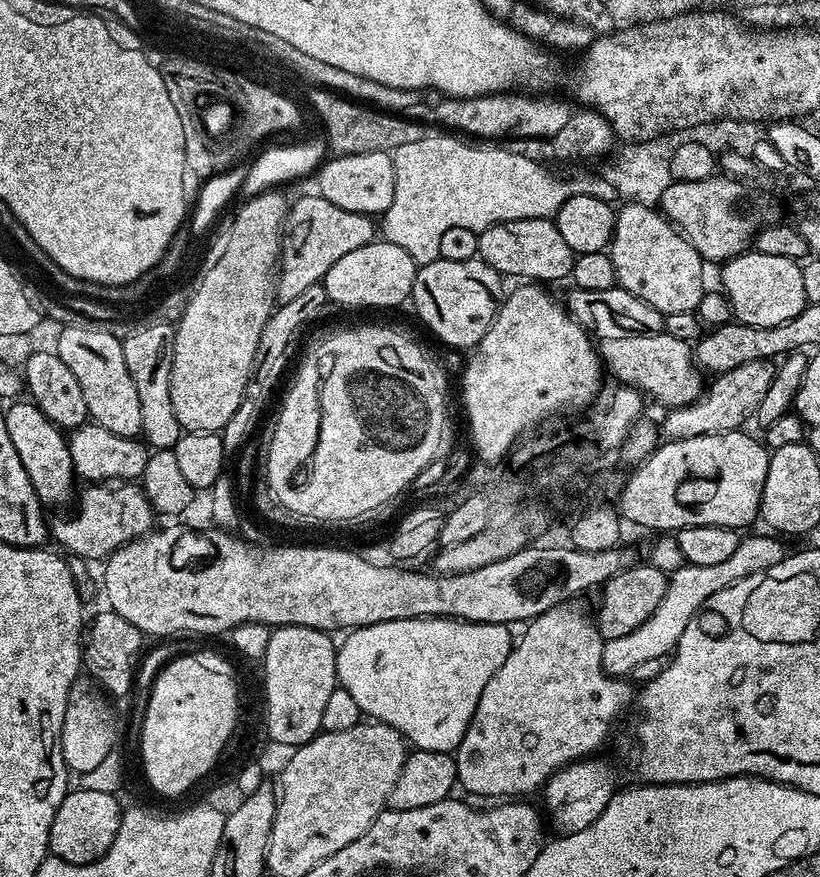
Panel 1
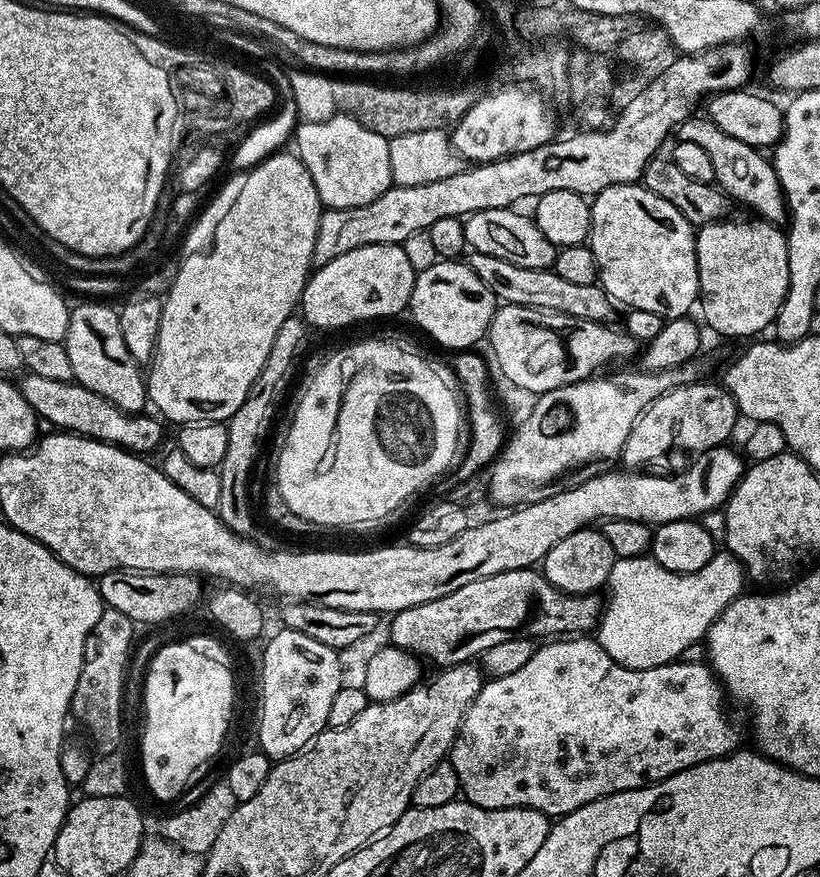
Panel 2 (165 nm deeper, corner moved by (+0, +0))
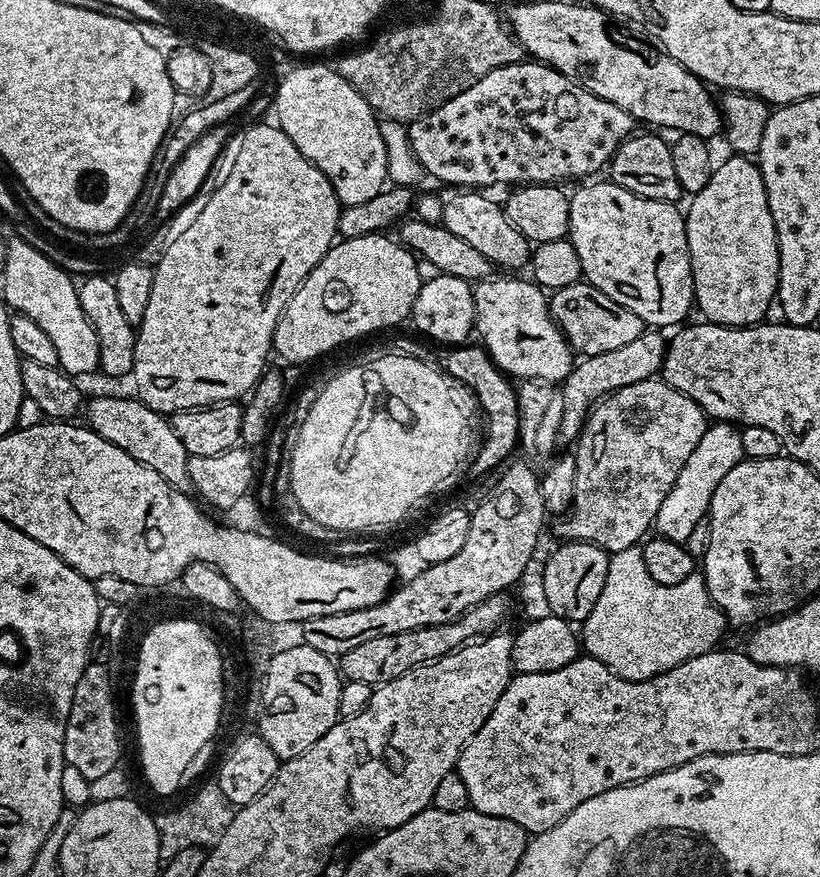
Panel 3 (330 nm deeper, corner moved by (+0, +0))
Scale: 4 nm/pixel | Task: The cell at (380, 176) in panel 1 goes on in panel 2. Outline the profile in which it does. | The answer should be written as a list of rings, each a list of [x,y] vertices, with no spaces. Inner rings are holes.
[[[341,114],[331,116],[329,120],[322,122],[301,123],[294,133],[294,139],[296,139],[295,155],[299,156],[306,166],[324,208],[366,206],[366,202],[374,202],[374,198],[378,198],[387,188],[393,187],[388,139],[382,134],[374,134],[374,130],[362,126],[362,122],[358,122],[353,116]]]

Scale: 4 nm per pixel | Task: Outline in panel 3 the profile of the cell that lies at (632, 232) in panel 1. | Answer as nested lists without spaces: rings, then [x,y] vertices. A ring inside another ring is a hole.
[[[588,182],[575,193],[570,196],[570,226],[568,227],[567,239],[571,240],[574,250],[578,250],[578,262],[582,262],[582,270],[584,271],[583,279],[587,283],[592,284],[598,290],[602,290],[602,294],[606,294],[606,298],[614,298],[614,302],[618,302],[618,306],[626,306],[626,310],[634,310],[634,314],[638,314],[638,318],[644,320],[645,325],[651,326],[656,330],[668,330],[671,324],[679,325],[681,322],[689,319],[688,311],[693,311],[694,297],[692,295],[692,271],[690,270],[690,254],[688,253],[688,243],[686,242],[686,230],[684,229],[685,213],[676,209],[675,203],[666,200],[651,200],[650,198],[642,198],[638,194],[630,194],[630,190],[622,190],[622,186],[605,182],[605,184],[592,184],[596,182]]]

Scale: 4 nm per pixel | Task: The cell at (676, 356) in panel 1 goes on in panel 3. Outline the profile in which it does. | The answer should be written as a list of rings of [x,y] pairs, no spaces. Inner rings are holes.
[[[493,274],[475,281],[472,290],[476,307],[475,335],[480,335],[479,343],[509,377],[520,382],[562,382],[572,372],[574,353],[552,320],[549,297],[531,279],[515,280],[512,276],[515,275]]]

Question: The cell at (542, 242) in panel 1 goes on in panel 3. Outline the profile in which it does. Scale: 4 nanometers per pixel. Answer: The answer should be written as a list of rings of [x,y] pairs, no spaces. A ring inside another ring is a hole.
[[[460,190],[457,196],[444,201],[443,226],[450,234],[458,234],[470,246],[476,247],[488,261],[500,270],[516,270],[529,263],[533,245],[506,218],[503,207],[491,200],[491,195],[480,190]]]

